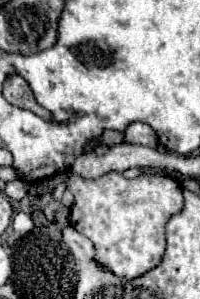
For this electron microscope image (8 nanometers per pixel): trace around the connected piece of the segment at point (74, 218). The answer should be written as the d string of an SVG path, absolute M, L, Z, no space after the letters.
M68 172L68 190L74 194L70 224L86 234L96 250L94 260L122 278L138 278L162 262L166 250L164 226L184 206L182 188L166 174L144 172L132 180L120 172L106 172L94 180Z

